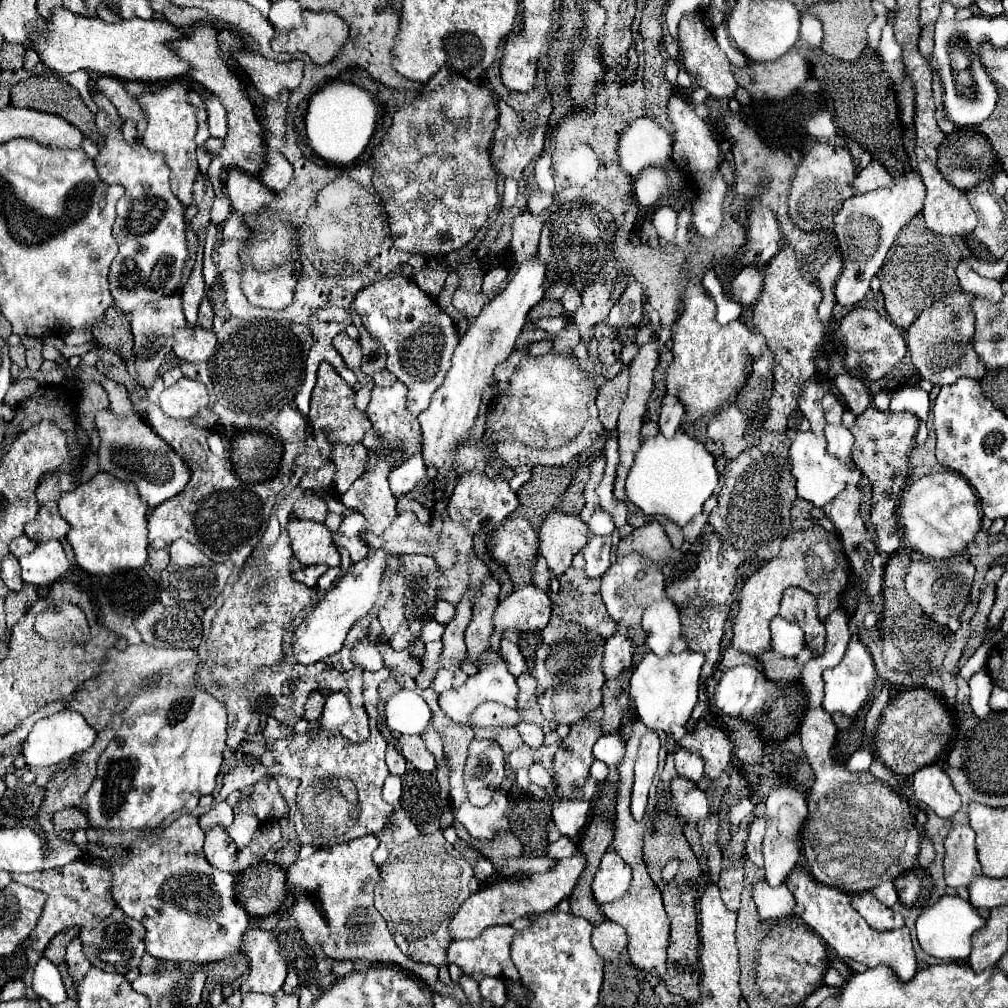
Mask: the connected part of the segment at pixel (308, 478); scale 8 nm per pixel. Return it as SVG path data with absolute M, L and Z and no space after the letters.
M325 464L319 470L315 470L312 475L305 475L300 480L300 486L305 490L318 491L327 488L333 482L335 476L335 466L333 464Z

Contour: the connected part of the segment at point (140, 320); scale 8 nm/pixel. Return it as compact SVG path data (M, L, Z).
M177 294L173 296L165 296L157 302L149 302L141 308L137 308L135 312L131 312L131 332L135 338L135 370L137 370L137 384L143 386L145 390L149 390L155 382L155 378L159 376L159 368L163 364L163 358L167 354L171 354L171 342L173 342L173 330L175 328L185 328L187 320L183 316L183 304L181 298L177 298Z

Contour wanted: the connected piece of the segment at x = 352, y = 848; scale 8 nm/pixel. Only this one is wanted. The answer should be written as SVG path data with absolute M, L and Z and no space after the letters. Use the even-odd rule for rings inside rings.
M373 834L349 840L339 846L329 846L315 850L305 860L297 860L287 868L287 890L293 892L293 888L301 886L307 894L315 896L317 902L323 908L325 920L331 928L329 940L323 944L325 956L333 960L359 960L365 958L369 962L389 962L389 964L399 964L411 972L415 972L419 978L425 982L433 984L437 980L437 966L431 964L415 964L403 952L399 952L391 932L383 916L375 910L373 906L373 888L379 880L379 870L371 858L373 850L377 848L379 840Z

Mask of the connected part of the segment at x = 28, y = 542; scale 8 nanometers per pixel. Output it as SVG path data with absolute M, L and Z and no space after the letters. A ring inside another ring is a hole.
M23 534L23 536L19 536L19 538L15 538L15 540L11 542L11 554L17 556L17 558L21 558L21 556L33 552L35 546L37 546L37 542L31 540L31 538L27 538L27 536Z

